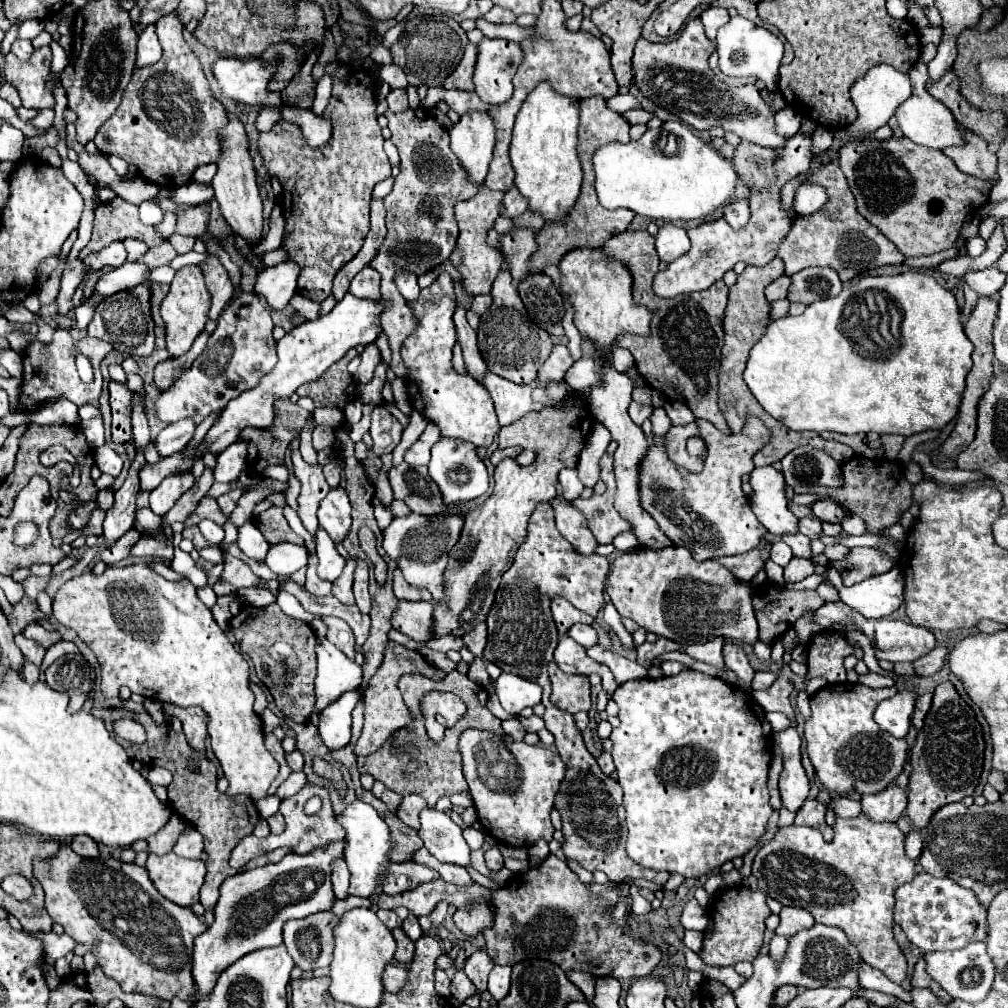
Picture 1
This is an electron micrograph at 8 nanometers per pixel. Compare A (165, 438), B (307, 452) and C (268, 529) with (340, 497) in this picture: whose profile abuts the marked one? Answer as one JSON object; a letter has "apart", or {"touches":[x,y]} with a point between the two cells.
{"A":"apart","B":"apart","C":"apart"}

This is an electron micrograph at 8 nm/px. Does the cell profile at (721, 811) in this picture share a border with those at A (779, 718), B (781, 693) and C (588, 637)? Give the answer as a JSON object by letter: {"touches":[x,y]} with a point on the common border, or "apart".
{"A":{"touches":[768,722]},"B":{"touches":[758,703]},"C":"apart"}

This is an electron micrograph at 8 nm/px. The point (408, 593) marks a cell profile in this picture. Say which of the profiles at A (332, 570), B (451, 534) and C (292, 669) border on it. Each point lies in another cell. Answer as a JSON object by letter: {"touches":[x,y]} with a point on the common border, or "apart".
{"A":"apart","B":{"touches":[415,585]},"C":"apart"}

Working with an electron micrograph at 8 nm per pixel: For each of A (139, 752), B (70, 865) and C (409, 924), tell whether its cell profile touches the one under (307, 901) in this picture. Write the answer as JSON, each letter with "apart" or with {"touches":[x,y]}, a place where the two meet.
{"A":{"touches":[219,888]},"B":{"touches":[191,965]},"C":"apart"}

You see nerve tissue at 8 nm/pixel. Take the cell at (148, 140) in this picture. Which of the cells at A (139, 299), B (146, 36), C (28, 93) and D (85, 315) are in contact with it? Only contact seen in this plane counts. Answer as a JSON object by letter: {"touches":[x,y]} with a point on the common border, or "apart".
{"A":"apart","B":{"touches":[161,49]},"C":"apart","D":"apart"}

